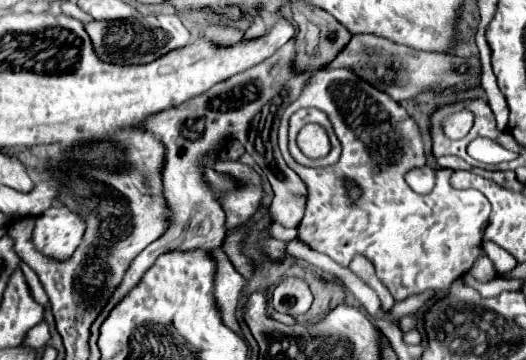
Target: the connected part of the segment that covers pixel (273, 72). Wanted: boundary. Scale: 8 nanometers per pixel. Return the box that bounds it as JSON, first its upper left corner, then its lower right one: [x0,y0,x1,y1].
[96,40,308,332]

